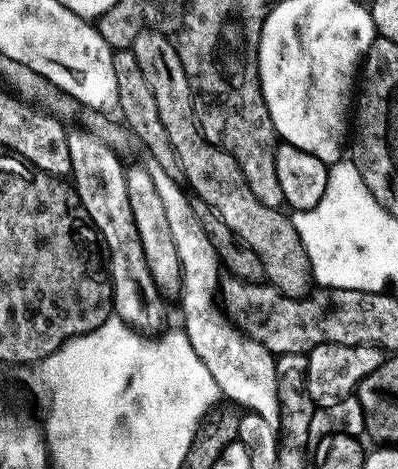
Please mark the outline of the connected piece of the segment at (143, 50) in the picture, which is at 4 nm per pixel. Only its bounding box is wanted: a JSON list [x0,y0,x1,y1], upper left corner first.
[129,28,313,298]

